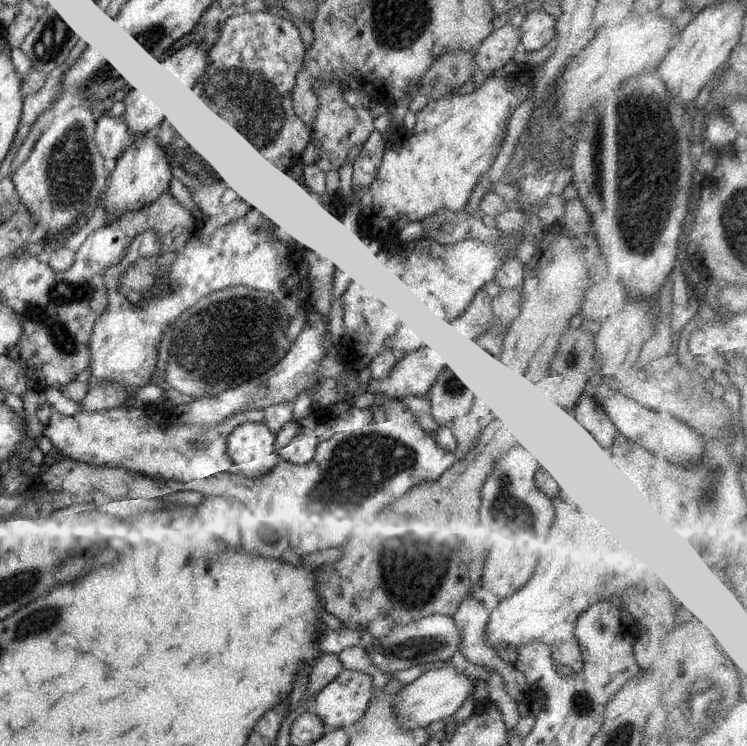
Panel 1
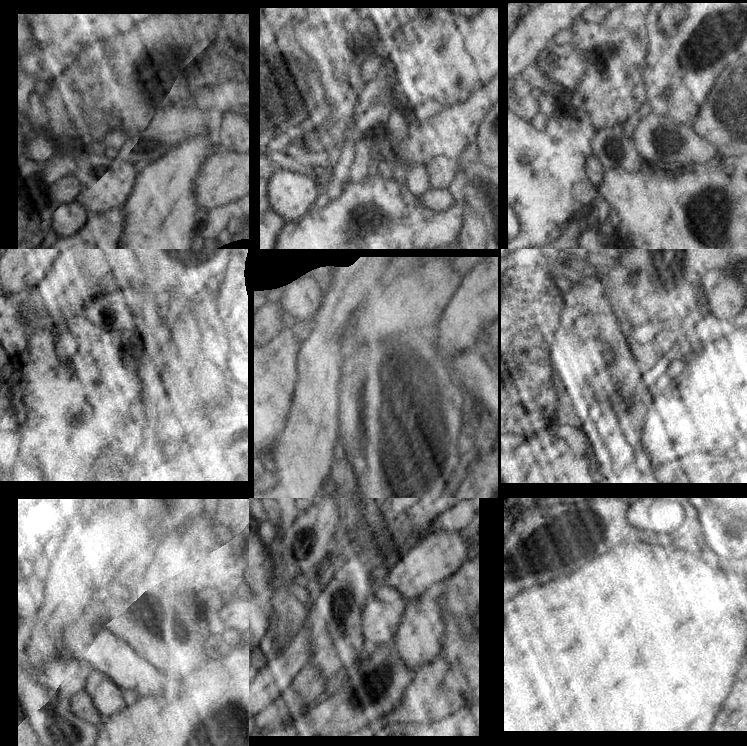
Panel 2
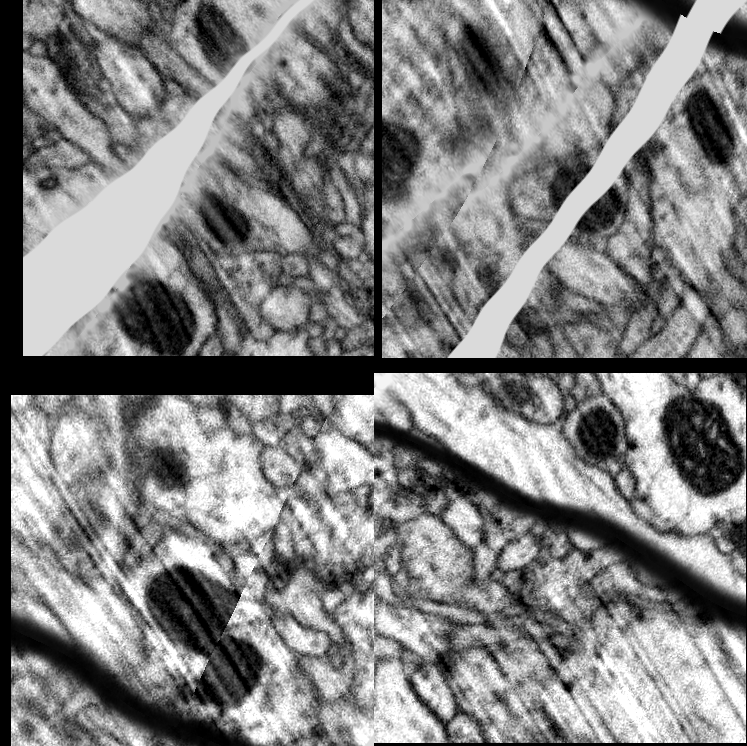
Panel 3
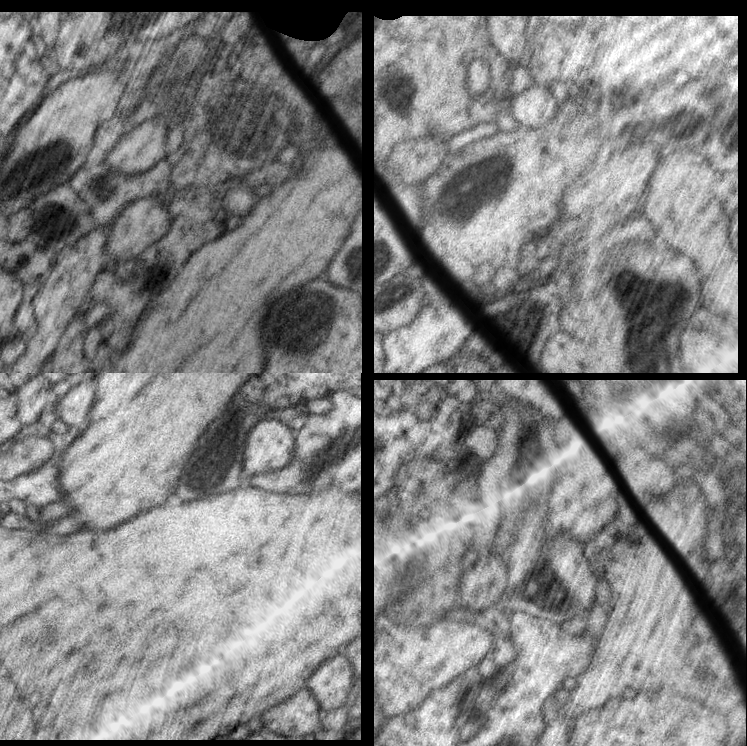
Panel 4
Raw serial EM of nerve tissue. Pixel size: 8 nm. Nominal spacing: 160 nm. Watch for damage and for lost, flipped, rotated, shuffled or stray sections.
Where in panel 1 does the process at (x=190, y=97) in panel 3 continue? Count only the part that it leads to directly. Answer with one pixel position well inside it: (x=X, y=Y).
(x=113, y=139)

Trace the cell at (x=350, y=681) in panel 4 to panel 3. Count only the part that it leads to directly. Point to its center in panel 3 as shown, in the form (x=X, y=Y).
(x=428, y=683)

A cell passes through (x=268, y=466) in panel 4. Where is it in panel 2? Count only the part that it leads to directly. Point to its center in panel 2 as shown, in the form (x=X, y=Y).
(x=292, y=196)

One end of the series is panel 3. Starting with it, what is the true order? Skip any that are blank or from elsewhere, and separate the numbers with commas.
3, 2, 1, 4

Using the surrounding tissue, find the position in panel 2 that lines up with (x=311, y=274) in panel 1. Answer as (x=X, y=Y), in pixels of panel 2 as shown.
(x=354, y=28)

